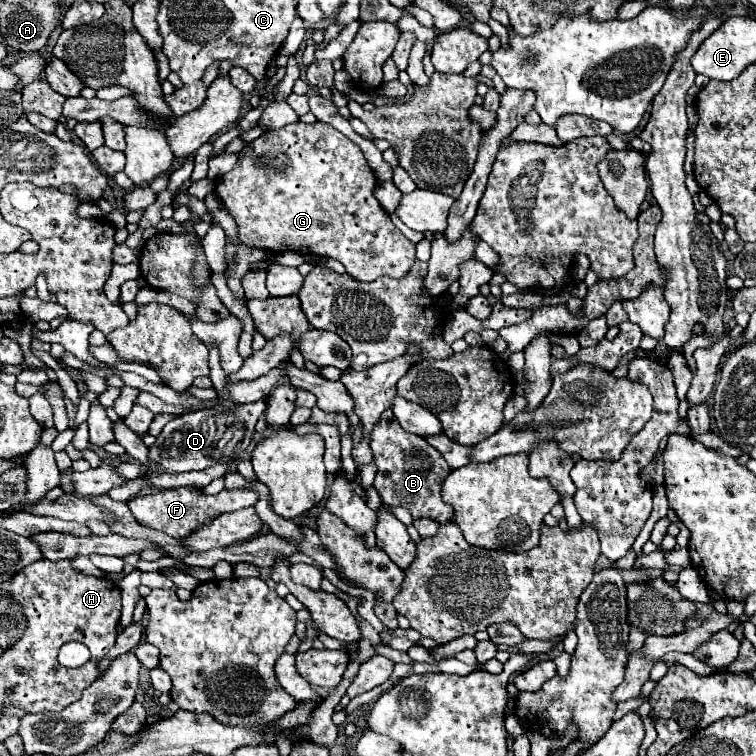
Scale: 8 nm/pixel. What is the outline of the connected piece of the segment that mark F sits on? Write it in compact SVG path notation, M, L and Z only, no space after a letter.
M181 486L171 490L159 490L147 496L137 496L135 500L129 500L127 506L143 526L163 530L165 534L177 540L185 540L185 536L191 536L191 532L195 532L199 526L215 520L221 514L253 506L255 500L259 500L259 492L255 492L253 488L235 488L235 490L223 490L215 496L205 496L197 486Z

